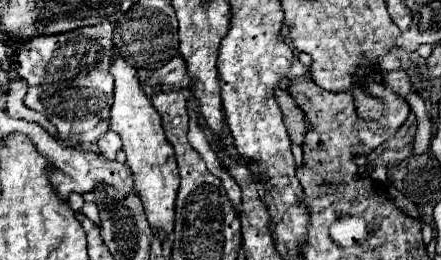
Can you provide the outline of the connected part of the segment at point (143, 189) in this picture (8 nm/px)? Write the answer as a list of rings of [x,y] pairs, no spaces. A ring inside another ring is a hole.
[[[113,56],[111,74],[115,78],[115,96],[111,108],[111,130],[119,134],[123,142],[123,152],[127,154],[127,166],[133,172],[135,188],[143,202],[147,220],[151,228],[171,232],[173,230],[173,210],[175,210],[175,196],[179,190],[179,172],[177,162],[173,156],[173,148],[167,142],[161,126],[161,116],[153,108],[151,100],[145,96],[137,70],[133,70],[121,56]]]

